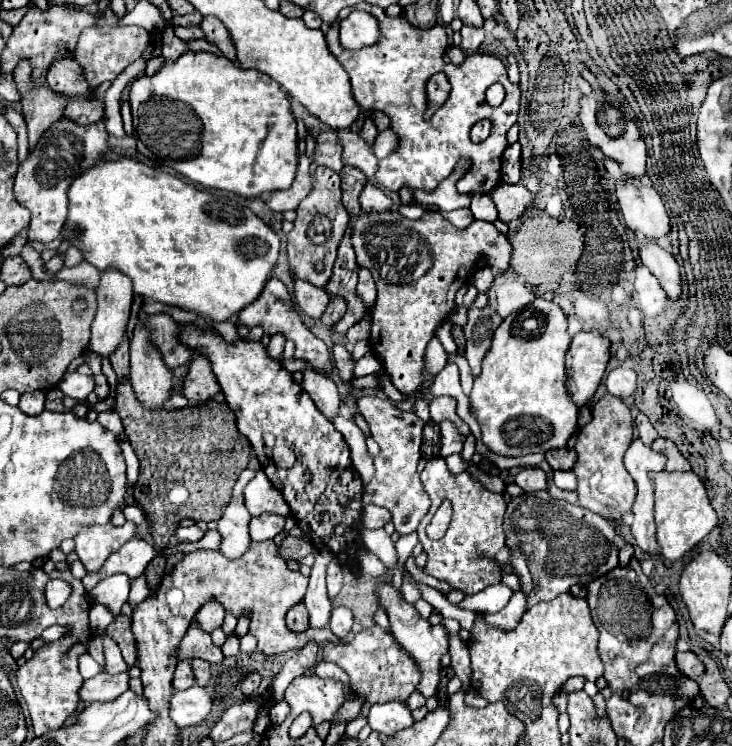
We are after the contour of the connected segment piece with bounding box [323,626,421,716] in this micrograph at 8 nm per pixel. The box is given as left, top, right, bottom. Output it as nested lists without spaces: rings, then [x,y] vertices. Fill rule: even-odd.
[[[379,626],[361,630],[347,644],[333,644],[333,642],[325,644],[323,660],[341,666],[351,678],[353,692],[357,696],[367,696],[367,702],[361,710],[363,716],[367,716],[367,710],[377,702],[391,702],[391,700],[405,702],[421,680],[421,672],[419,666],[415,666],[415,660],[411,660],[411,656],[407,656],[407,652],[399,648],[399,642],[391,636],[391,632]]]

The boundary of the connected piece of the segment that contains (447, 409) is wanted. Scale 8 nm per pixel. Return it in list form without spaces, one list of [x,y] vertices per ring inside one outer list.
[[[439,396],[435,398],[431,404],[429,404],[429,410],[431,410],[431,418],[435,422],[443,422],[443,420],[451,420],[461,432],[463,436],[469,434],[469,426],[455,414],[455,406],[457,406],[457,400],[451,398],[451,396]]]

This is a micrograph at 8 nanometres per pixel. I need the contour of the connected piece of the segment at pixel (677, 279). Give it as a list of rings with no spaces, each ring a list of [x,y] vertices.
[[[641,242],[639,244],[639,256],[641,262],[651,270],[651,274],[659,280],[659,284],[663,286],[663,290],[667,292],[667,296],[671,296],[671,300],[677,300],[681,294],[681,272],[679,266],[673,258],[673,254],[663,248],[657,242]]]

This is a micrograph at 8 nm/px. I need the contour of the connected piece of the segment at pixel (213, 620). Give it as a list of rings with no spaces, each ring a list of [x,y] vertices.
[[[209,602],[209,604],[205,604],[205,606],[197,612],[195,622],[197,622],[199,628],[203,628],[205,632],[213,632],[215,628],[219,628],[219,626],[223,624],[223,616],[225,616],[225,610],[221,608],[221,604]]]

